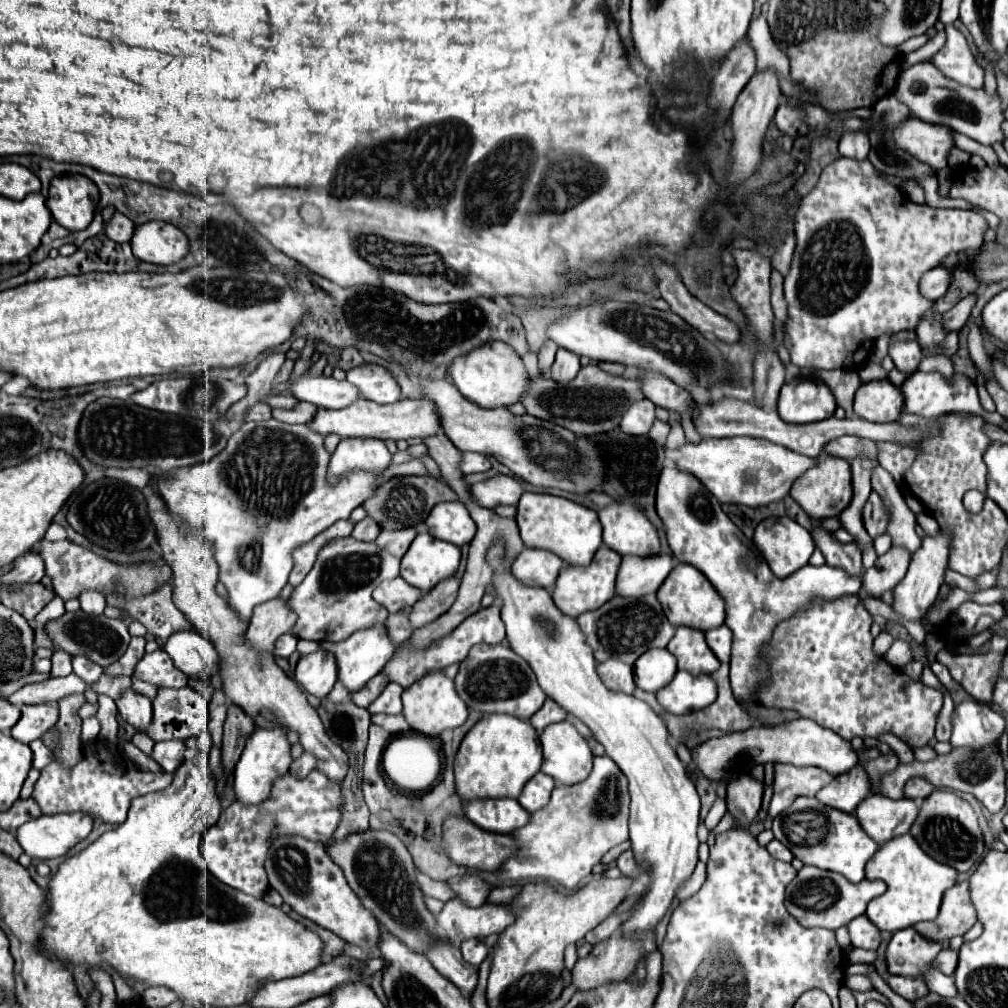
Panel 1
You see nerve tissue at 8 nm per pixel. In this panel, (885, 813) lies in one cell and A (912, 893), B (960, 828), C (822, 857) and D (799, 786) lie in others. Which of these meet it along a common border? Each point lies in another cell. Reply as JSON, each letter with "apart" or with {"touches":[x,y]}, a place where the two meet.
{"A":{"touches":[894,837]},"B":{"touches":[915,818]},"C":{"touches":[864,830]},"D":"apart"}

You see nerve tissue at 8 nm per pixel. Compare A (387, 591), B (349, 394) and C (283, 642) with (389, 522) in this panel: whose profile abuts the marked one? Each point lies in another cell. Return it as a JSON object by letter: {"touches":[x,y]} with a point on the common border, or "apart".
{"A":"apart","B":"apart","C":"apart"}

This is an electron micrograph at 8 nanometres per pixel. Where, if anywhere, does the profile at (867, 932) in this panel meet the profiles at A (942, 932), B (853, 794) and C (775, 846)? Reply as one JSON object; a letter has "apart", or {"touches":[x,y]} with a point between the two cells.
{"A":"apart","B":"apart","C":"apart"}

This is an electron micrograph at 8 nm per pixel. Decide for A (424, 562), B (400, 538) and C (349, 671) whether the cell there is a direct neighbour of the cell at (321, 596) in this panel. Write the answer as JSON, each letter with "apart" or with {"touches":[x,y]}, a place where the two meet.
{"A":{"touches":[399,567]},"B":{"touches":[387,551]},"C":{"touches":[352,633]}}

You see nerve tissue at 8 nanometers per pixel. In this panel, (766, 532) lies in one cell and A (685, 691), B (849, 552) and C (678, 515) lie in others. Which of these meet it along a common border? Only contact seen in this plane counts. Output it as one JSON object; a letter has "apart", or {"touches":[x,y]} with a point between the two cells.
{"A":"apart","B":{"touches":[813,539]},"C":{"touches":[768,563]}}

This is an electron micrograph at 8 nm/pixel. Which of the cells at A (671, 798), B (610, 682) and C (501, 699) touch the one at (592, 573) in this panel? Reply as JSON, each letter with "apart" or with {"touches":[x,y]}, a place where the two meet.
{"A":{"touches":[559,608]},"B":"apart","C":"apart"}

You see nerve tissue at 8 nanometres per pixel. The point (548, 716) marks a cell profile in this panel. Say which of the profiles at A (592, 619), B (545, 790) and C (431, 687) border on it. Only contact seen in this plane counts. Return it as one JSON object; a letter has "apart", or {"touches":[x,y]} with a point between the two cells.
{"A":"apart","B":"apart","C":"apart"}

